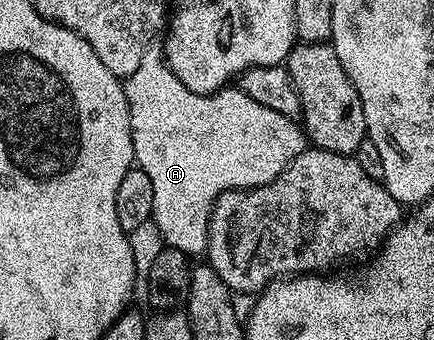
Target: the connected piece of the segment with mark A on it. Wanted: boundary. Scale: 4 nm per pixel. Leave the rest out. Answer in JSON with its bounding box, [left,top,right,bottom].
[124,44,306,256]

